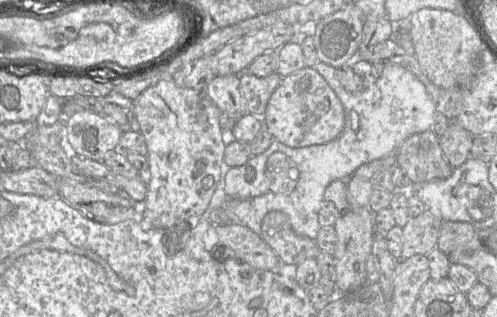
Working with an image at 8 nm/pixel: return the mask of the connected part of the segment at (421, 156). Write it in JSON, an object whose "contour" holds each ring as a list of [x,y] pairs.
{"contour":[[[433,131],[407,138],[396,151],[396,165],[414,185],[447,179],[454,170],[445,159],[439,138]]]}

